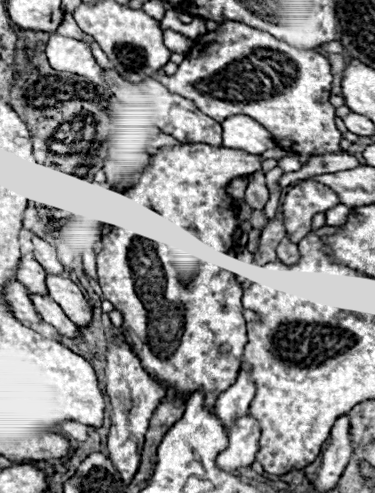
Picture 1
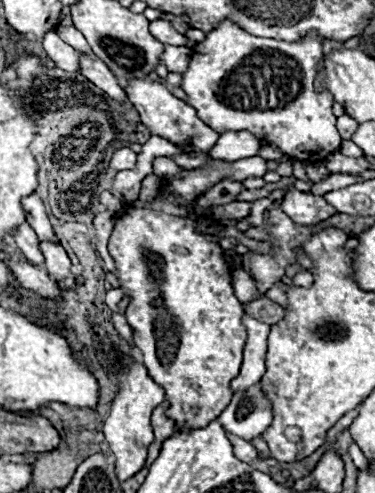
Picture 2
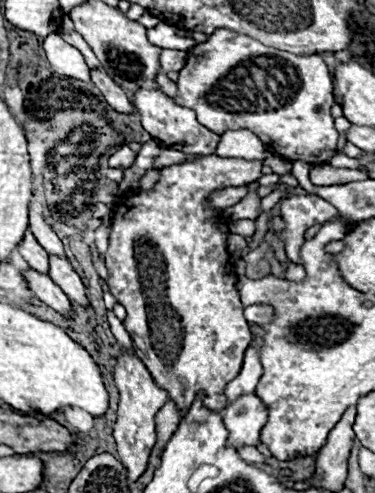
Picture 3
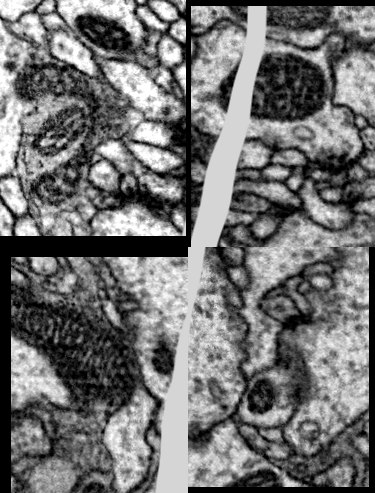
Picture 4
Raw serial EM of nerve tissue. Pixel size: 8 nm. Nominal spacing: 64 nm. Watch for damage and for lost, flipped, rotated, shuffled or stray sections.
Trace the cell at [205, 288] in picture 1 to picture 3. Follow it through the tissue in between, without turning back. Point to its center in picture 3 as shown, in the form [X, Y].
[166, 256]

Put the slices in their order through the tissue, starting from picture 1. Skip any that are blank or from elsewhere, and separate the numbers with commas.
1, 3, 2, 4

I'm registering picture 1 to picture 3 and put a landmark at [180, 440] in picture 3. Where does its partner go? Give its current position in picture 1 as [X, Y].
[174, 448]

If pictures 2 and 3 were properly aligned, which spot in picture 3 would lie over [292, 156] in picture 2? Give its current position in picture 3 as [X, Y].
[292, 157]

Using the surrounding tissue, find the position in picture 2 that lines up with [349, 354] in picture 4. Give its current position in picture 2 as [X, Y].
[333, 358]

